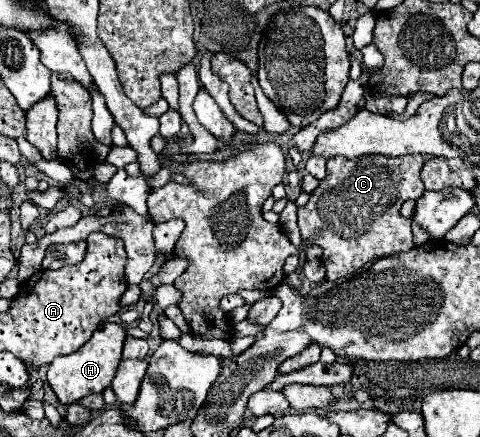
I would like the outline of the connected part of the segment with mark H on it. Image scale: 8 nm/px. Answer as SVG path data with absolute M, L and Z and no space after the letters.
M103 322L91 336L85 346L81 346L77 352L67 354L67 356L57 356L47 370L47 382L57 394L59 402L63 404L73 404L81 400L83 396L103 392L111 380L115 378L115 370L121 362L121 352L123 352L123 342L127 338L127 330L121 324L115 322Z

